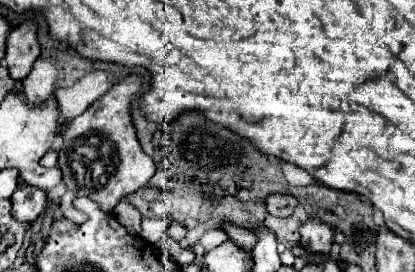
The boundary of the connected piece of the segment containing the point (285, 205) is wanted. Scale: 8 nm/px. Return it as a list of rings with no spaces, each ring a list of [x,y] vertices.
[[[272,194],[266,200],[266,208],[278,218],[292,216],[296,206],[298,206],[298,200],[294,196],[290,196],[290,194]]]

